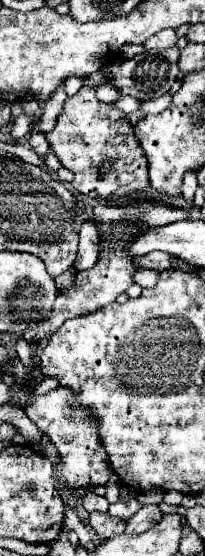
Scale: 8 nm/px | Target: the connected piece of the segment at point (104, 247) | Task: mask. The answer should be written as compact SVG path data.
M135 202L135 204L129 204L129 206L105 206L105 208L95 206L95 214L103 222L99 262L91 270L77 272L71 288L65 290L65 292L59 292L50 318L43 321L43 330L46 335L52 335L69 318L91 314L91 312L115 302L117 296L123 294L133 284L133 274L135 274L137 266L131 262L131 256L127 256L125 250L129 248L131 238L135 238L139 230L157 228L157 226L165 226L169 222L175 222L175 220L181 220L181 218L189 218L189 210L167 208L167 206L161 206L161 204L155 204L155 202L153 204Z

